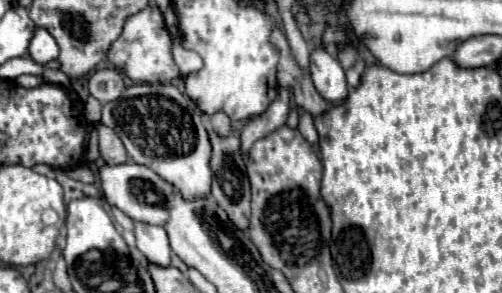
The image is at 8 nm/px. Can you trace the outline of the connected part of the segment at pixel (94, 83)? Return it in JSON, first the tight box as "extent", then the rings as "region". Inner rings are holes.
{"extent":[88,67,124,103],"region":[[[108,67],[108,69],[96,71],[90,77],[88,89],[94,99],[98,99],[100,103],[108,103],[108,101],[120,97],[120,93],[124,91],[124,81],[122,81],[122,75],[118,73],[118,69]]]}

